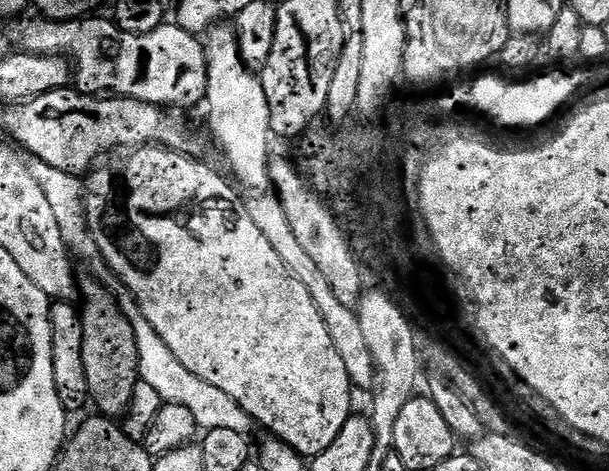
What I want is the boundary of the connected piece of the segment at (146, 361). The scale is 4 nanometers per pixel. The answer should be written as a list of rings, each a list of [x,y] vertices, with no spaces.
[[[120,294],[117,299],[118,307],[124,312],[128,324],[132,324],[132,332],[136,336],[140,381],[156,388],[156,392],[160,392],[163,403],[184,404],[184,408],[192,412],[196,424],[203,431],[229,428],[232,432],[253,435],[256,423],[248,416],[248,412],[244,412],[244,408],[240,408],[240,404],[236,404],[236,400],[228,396],[228,392],[220,392],[220,388],[208,384],[208,380],[200,380],[200,376],[188,372],[188,368],[184,368],[184,364],[180,364],[176,356],[172,356],[172,348],[168,348],[168,344],[160,340],[156,328],[152,328],[152,324],[148,322],[148,316],[144,316],[140,304],[134,298],[126,298],[126,294]]]

